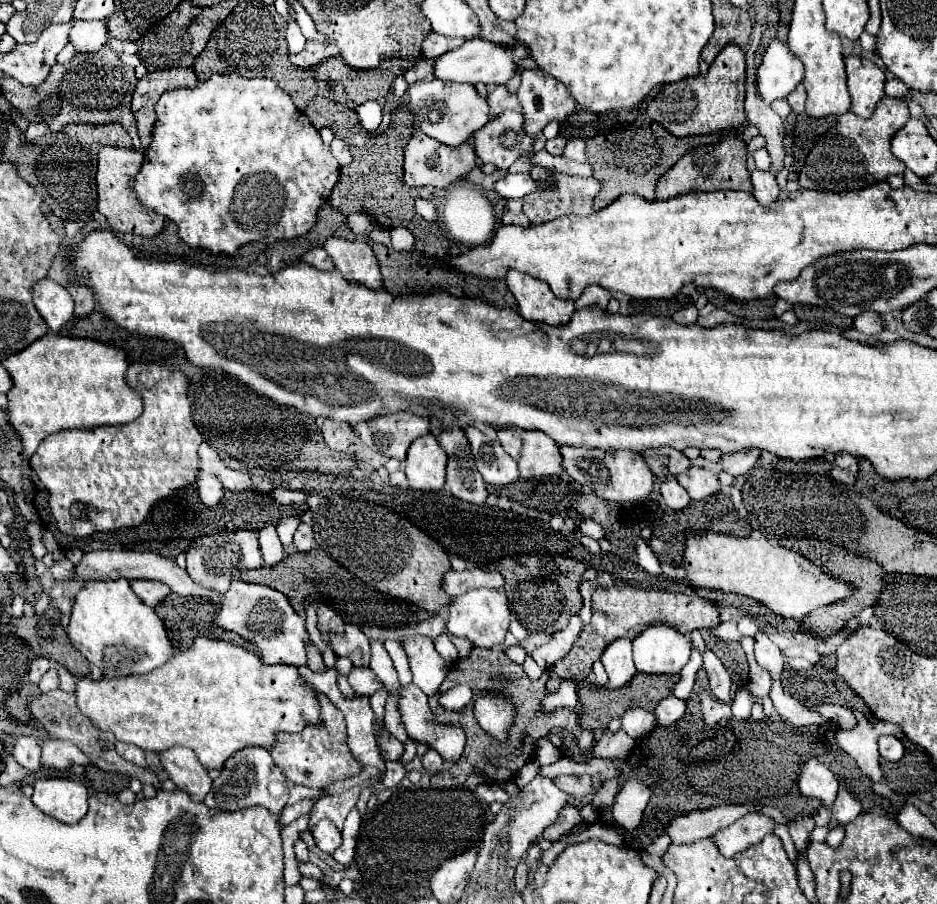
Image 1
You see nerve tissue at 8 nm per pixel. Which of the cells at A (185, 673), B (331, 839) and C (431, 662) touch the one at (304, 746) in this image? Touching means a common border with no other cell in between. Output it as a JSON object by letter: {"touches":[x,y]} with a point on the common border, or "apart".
{"A":{"touches":[305,727]},"B":"apart","C":"apart"}

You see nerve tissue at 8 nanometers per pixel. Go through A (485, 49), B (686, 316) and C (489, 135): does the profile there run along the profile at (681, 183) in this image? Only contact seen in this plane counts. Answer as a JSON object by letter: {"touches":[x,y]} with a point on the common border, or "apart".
{"A":"apart","B":"apart","C":"apart"}

